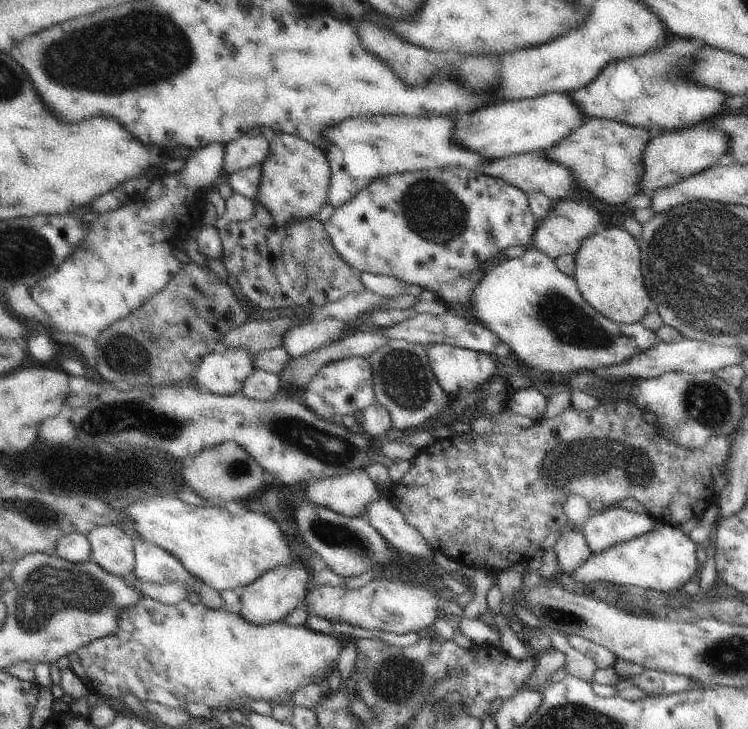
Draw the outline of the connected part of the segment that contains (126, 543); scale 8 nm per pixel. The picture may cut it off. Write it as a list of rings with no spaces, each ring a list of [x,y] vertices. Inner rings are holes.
[[[114,525],[98,526],[87,537],[91,544],[91,560],[100,568],[120,578],[132,574],[136,542],[122,528]]]

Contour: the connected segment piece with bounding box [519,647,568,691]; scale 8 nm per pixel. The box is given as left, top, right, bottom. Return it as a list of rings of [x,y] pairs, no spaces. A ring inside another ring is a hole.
[[[552,647],[550,650],[537,654],[534,668],[534,674],[522,684],[519,690],[541,690],[548,683],[553,674],[556,674],[560,668],[566,668],[568,656]]]

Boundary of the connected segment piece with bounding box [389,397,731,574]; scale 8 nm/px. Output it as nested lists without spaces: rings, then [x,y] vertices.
[[[622,397],[619,402],[602,402],[597,408],[588,411],[582,411],[573,407],[566,408],[564,412],[558,414],[555,418],[542,418],[536,421],[531,428],[518,432],[518,434],[494,433],[478,436],[478,434],[474,434],[470,430],[462,434],[446,434],[445,439],[438,437],[433,445],[427,445],[420,450],[416,458],[412,460],[411,468],[408,472],[400,480],[393,482],[391,499],[389,501],[404,516],[404,520],[422,534],[422,538],[430,544],[430,548],[436,552],[439,558],[446,557],[461,565],[481,568],[498,574],[503,570],[511,570],[513,566],[520,562],[528,562],[539,550],[543,550],[541,544],[548,537],[548,534],[552,534],[552,532],[556,532],[556,528],[560,528],[560,522],[552,522],[552,504],[562,504],[562,508],[564,508],[566,496],[562,493],[584,494],[584,498],[588,500],[588,504],[590,504],[594,514],[601,513],[604,508],[620,507],[620,502],[624,499],[636,498],[638,502],[644,504],[646,512],[653,520],[660,524],[680,527],[688,520],[692,520],[692,518],[700,518],[717,498],[713,491],[714,478],[712,477],[712,468],[717,466],[722,469],[726,460],[728,460],[730,446],[731,437],[726,436],[708,438],[708,444],[704,448],[698,448],[698,450],[688,450],[684,446],[668,442],[666,438],[660,436],[659,425],[656,421],[642,413],[635,406],[634,402]]]

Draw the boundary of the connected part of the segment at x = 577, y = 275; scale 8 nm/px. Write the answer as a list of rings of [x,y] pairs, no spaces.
[[[601,228],[582,243],[576,254],[573,275],[584,301],[617,324],[641,322],[650,311],[650,298],[644,287],[639,242],[626,229]]]

